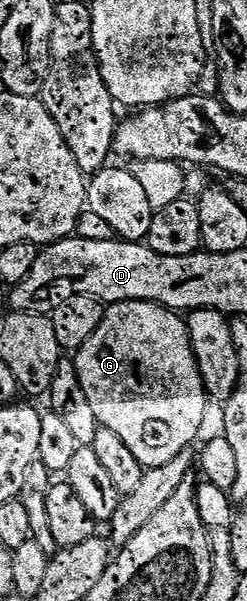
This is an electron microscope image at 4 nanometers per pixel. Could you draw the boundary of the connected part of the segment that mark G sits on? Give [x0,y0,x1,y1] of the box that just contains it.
[75,302,207,467]

